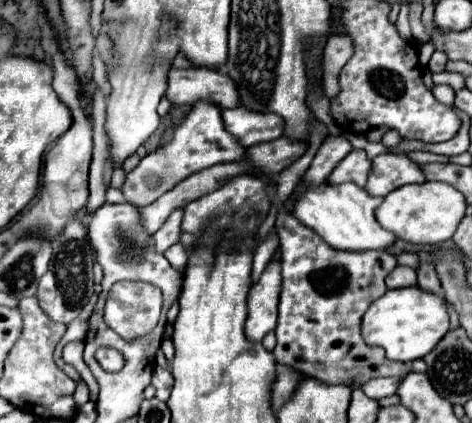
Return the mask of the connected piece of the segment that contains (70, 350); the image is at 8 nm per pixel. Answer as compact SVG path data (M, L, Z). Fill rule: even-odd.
M84 341L71 342L64 347L62 356L64 361L73 366L86 382L90 390L90 400L96 402L98 398L98 384L83 360L84 346Z

